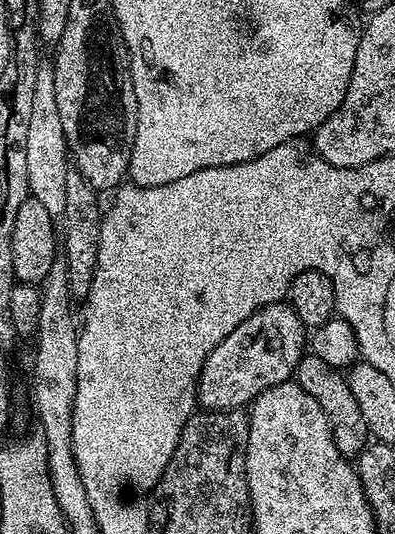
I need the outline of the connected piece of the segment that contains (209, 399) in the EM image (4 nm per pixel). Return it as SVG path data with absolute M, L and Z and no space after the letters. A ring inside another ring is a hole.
M288 302L268 304L253 312L247 322L239 322L215 350L206 358L201 376L197 380L197 399L202 409L210 412L231 412L244 409L252 405L259 394L267 389L294 379L301 357L307 352L307 329L299 314L295 312Z

